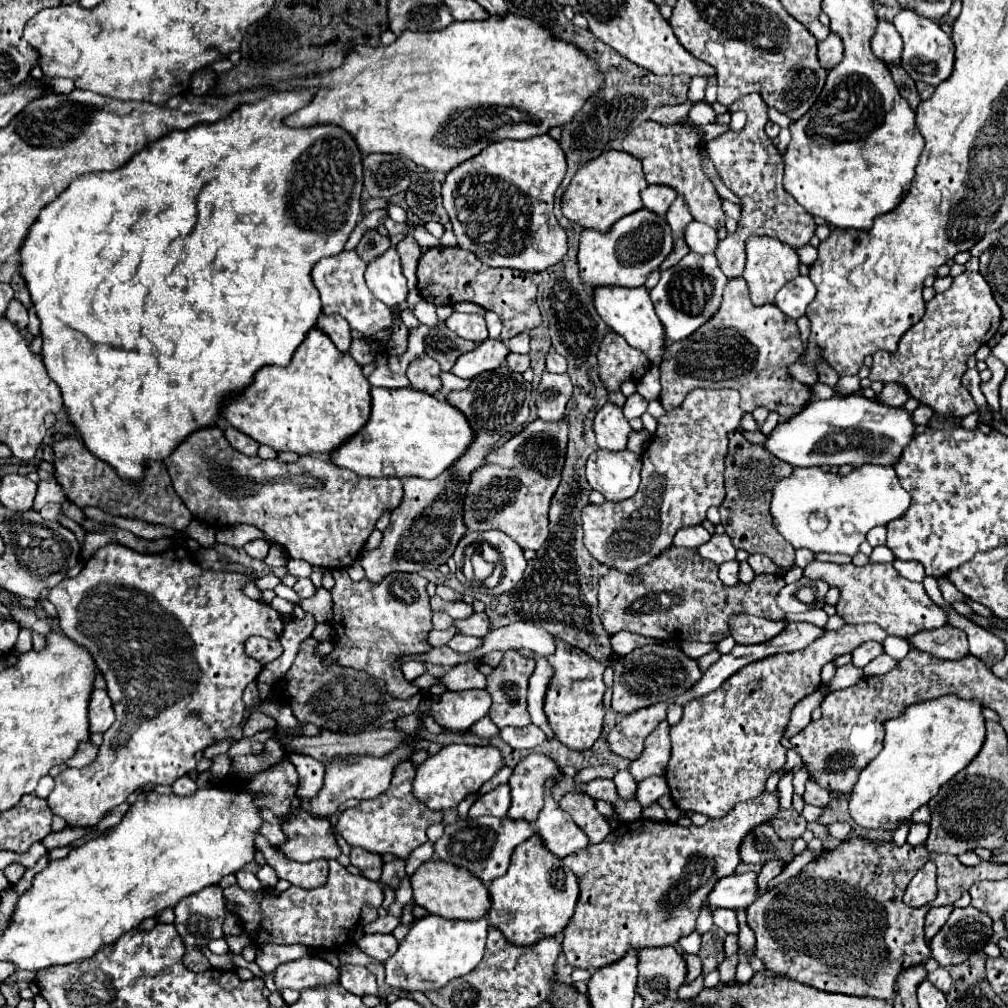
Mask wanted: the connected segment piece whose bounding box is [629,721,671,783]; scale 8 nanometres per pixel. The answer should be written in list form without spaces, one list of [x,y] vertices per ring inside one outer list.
[[[661,721],[657,729],[645,739],[645,751],[639,759],[635,759],[629,765],[629,773],[633,775],[635,783],[641,783],[643,779],[665,773],[665,765],[671,757],[671,741],[669,741],[669,723]]]

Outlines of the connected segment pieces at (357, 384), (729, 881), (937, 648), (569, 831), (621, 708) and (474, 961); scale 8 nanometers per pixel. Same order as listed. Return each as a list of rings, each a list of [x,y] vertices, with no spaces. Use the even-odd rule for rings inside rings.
[[[311,329],[305,341],[297,347],[289,367],[263,367],[255,373],[251,387],[247,387],[237,399],[225,405],[223,419],[231,423],[241,433],[249,435],[261,445],[273,447],[277,453],[293,451],[297,455],[313,455],[313,453],[333,453],[349,437],[357,435],[369,421],[371,409],[371,385],[367,377],[361,373],[361,365],[349,357],[349,353],[341,353],[331,339],[319,331]]]
[[[743,873],[743,875],[729,875],[713,887],[709,893],[711,907],[723,909],[745,909],[757,897],[757,873]]]
[[[943,625],[941,629],[921,631],[909,641],[913,647],[941,659],[961,659],[969,651],[967,635],[951,625]]]
[[[545,797],[545,807],[539,811],[539,819],[535,821],[535,833],[539,835],[541,843],[545,843],[545,849],[559,859],[565,859],[567,855],[589,845],[587,835],[565,811],[559,809],[553,797]]]
[[[645,645],[635,649],[633,653],[619,659],[615,665],[615,685],[613,685],[613,709],[619,713],[633,713],[637,709],[669,701],[671,697],[679,697],[687,689],[691,689],[701,677],[697,659],[685,657],[681,649],[667,645]]]
[[[439,915],[417,919],[393,957],[385,961],[385,983],[403,991],[439,991],[451,979],[471,973],[483,959],[487,939],[487,919],[453,921]]]

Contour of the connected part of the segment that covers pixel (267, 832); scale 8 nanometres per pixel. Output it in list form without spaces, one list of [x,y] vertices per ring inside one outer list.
[[[263,809],[263,811],[261,811],[261,819],[263,819],[263,823],[261,823],[259,833],[261,833],[271,845],[283,843],[283,841],[285,841],[285,835],[283,835],[283,831],[281,831],[281,819],[273,817],[273,813],[271,813],[269,809]]]

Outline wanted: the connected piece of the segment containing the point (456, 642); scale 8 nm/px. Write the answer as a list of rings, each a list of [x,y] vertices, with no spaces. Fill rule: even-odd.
[[[457,633],[451,641],[449,641],[449,647],[457,653],[471,653],[475,649],[479,649],[483,645],[483,639],[479,637],[467,637],[463,633]]]

